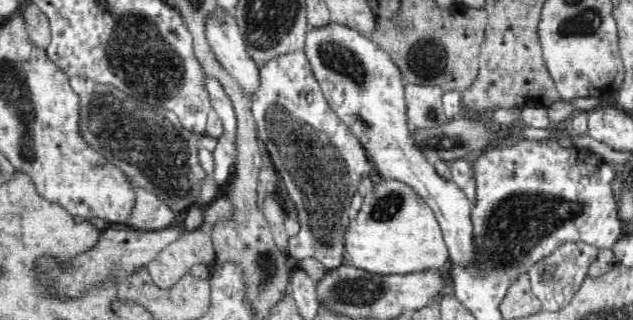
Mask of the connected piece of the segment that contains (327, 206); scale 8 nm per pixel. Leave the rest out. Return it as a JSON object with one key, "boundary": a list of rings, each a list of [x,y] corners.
{"boundary":[[[304,50],[264,61],[258,70],[260,85],[250,99],[258,139],[286,185],[300,223],[298,233],[288,239],[287,253],[295,261],[313,257],[327,270],[338,269],[346,264],[344,235],[353,214],[350,202],[360,179],[369,173],[371,183],[379,184],[384,177],[372,168],[360,140],[330,107]]]}

